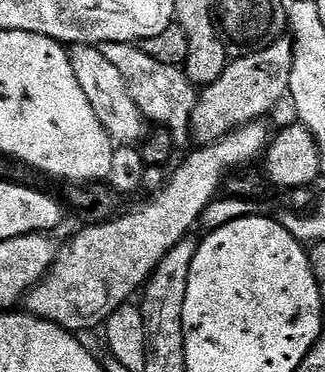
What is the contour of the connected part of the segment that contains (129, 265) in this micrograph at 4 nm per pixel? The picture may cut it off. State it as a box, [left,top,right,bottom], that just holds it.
[25,122,272,334]

